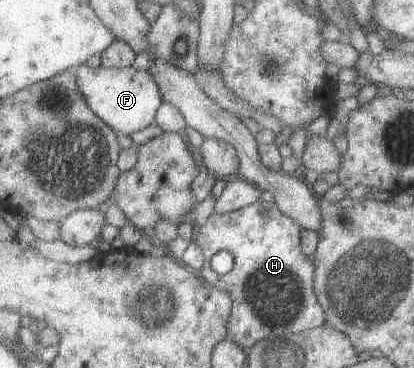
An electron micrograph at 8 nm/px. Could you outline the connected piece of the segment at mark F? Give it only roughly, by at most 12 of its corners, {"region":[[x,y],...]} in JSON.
{"region":[[86,63],[88,102],[118,133],[157,124],[166,100],[150,70]]}

